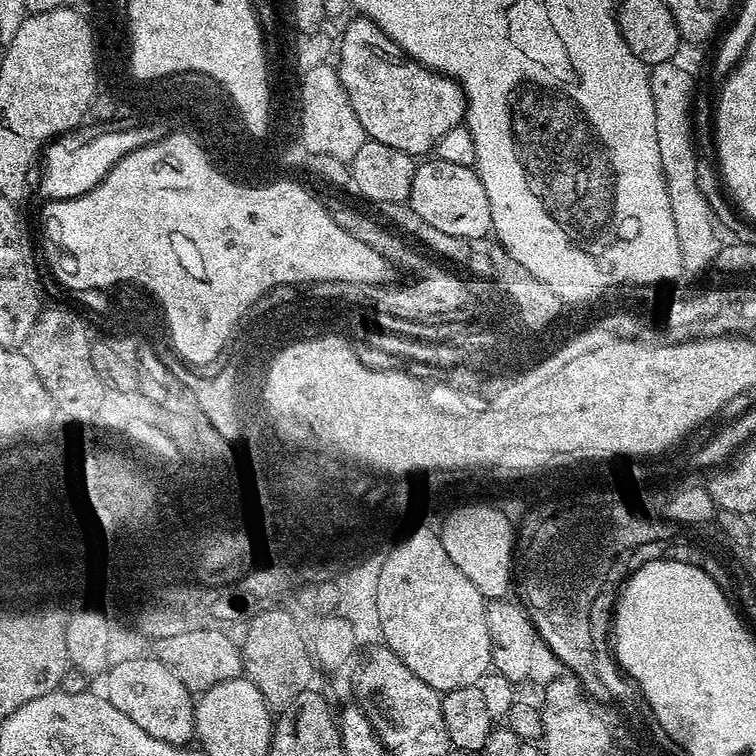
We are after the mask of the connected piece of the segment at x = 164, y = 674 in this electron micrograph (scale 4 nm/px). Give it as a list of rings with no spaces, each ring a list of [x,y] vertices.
[[[147,655],[133,658],[109,667],[107,676],[108,701],[118,706],[118,710],[122,710],[126,718],[131,718],[136,725],[142,726],[146,734],[154,734],[154,738],[162,738],[166,742],[181,746],[187,745],[193,739],[196,730],[193,693],[186,686],[182,686],[182,682],[178,682],[177,676],[171,670],[166,670],[162,662]]]

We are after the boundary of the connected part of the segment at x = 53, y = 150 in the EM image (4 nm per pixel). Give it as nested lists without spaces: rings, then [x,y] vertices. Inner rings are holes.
[[[139,122],[130,129],[99,134],[84,143],[75,143],[67,138],[60,138],[49,143],[42,156],[44,173],[40,176],[40,192],[44,195],[43,199],[45,201],[69,200],[94,190],[103,182],[105,174],[122,158],[126,158],[131,152],[142,146],[150,146],[158,142],[164,135],[166,135],[166,128],[163,123]]]

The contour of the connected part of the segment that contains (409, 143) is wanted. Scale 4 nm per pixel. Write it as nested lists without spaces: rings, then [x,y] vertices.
[[[353,18],[349,28],[338,38],[338,44],[340,81],[350,98],[350,106],[354,106],[354,114],[358,114],[358,122],[362,122],[367,139],[386,143],[395,150],[404,151],[406,155],[424,158],[435,149],[438,138],[442,138],[446,130],[458,126],[465,119],[464,91],[459,84],[449,76],[427,68],[425,64],[409,60],[402,49],[373,20]]]

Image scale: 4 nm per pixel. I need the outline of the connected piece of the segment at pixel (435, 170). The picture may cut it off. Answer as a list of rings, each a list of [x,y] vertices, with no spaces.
[[[435,158],[417,163],[407,203],[412,205],[418,218],[430,222],[430,226],[442,230],[442,234],[482,240],[492,232],[490,198],[486,198],[486,186],[482,186],[482,178],[475,168],[454,166],[454,162]]]

